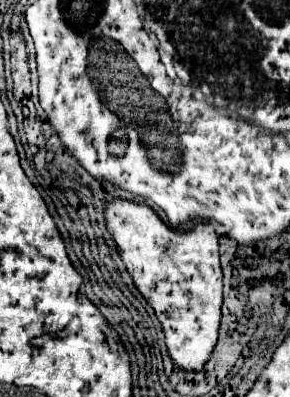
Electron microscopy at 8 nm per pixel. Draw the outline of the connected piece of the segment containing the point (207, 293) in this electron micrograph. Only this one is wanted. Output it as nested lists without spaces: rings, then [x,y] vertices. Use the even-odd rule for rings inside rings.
[[[114,198],[104,204],[108,230],[120,250],[120,256],[134,278],[138,290],[146,296],[150,306],[156,310],[156,316],[166,334],[166,346],[176,366],[184,370],[200,370],[210,358],[214,344],[218,340],[220,326],[220,306],[222,306],[222,268],[218,258],[218,238],[210,224],[198,224],[190,232],[180,234],[178,230],[166,226],[146,204],[132,200]]]

